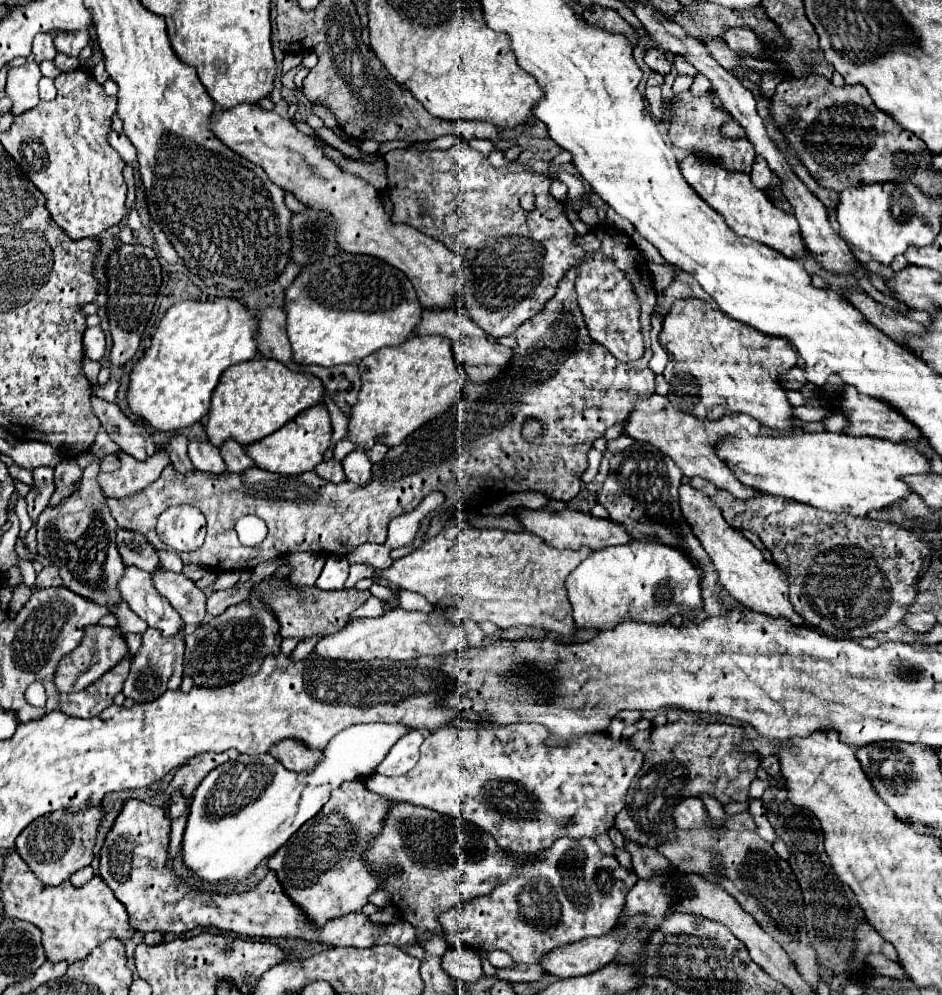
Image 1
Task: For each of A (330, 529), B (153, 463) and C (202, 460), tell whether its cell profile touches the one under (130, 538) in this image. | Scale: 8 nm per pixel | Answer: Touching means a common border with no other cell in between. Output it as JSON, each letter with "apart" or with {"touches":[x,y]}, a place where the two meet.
{"A":{"touches":[141,534]},"B":"apart","C":"apart"}

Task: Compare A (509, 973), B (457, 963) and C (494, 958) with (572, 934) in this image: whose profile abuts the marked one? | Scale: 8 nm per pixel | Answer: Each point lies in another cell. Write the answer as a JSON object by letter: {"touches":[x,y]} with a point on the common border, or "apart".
{"A":{"touches":[527,963]},"B":{"touches":[463,947]},"C":{"touches":[505,952]}}

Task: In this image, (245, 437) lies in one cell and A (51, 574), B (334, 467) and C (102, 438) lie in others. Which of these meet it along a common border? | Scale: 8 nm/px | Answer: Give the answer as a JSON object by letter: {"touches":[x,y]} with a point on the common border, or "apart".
{"A":"apart","B":"apart","C":"apart"}

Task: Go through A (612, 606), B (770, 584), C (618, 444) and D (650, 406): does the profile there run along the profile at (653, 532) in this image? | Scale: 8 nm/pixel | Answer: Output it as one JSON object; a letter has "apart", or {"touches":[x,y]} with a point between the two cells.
{"A":{"touches":[686,553]},"B":{"touches":[703,549]},"C":{"touches":[624,448]},"D":{"touches":[664,453]}}

